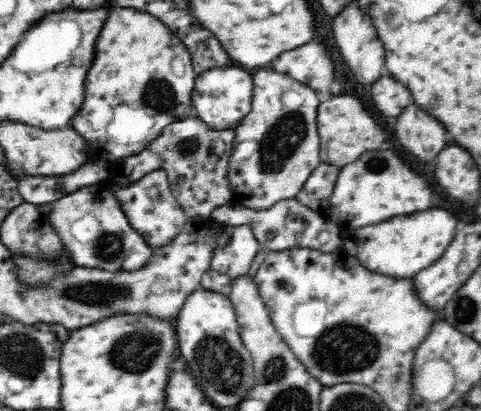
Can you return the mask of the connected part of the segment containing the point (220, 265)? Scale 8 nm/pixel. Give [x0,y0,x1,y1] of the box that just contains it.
[210,225,261,279]

